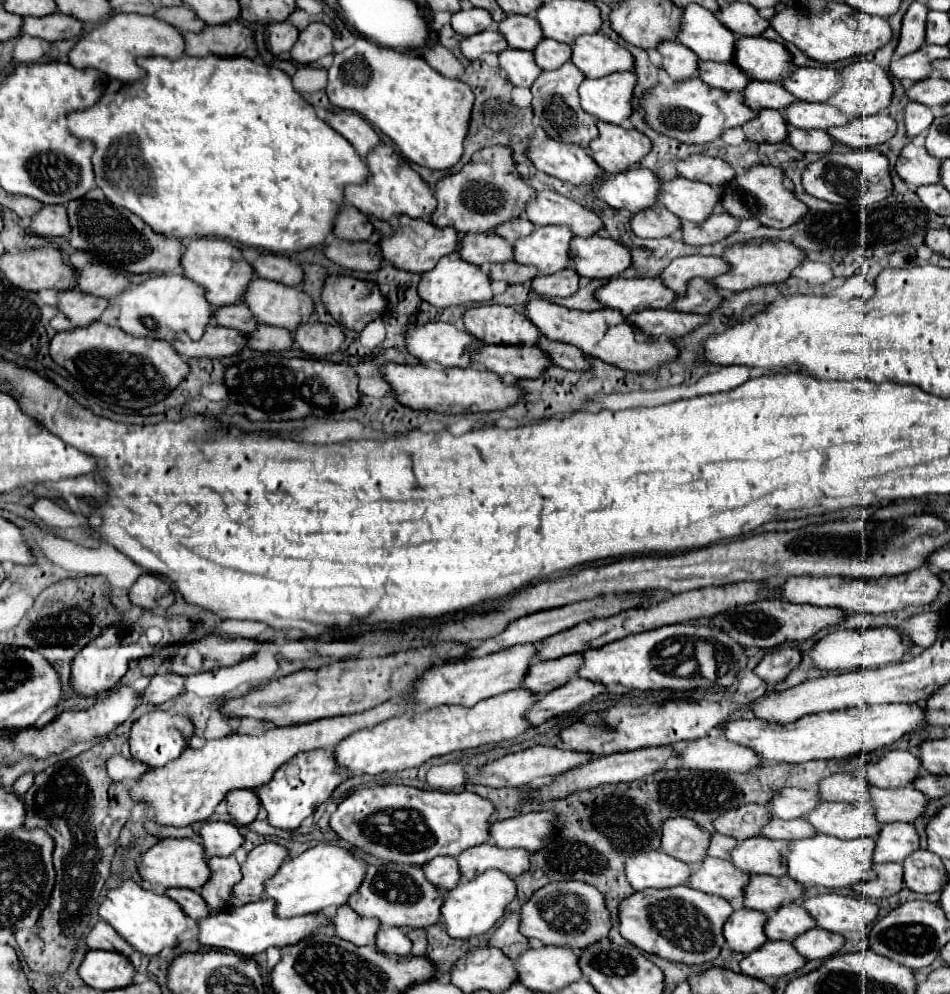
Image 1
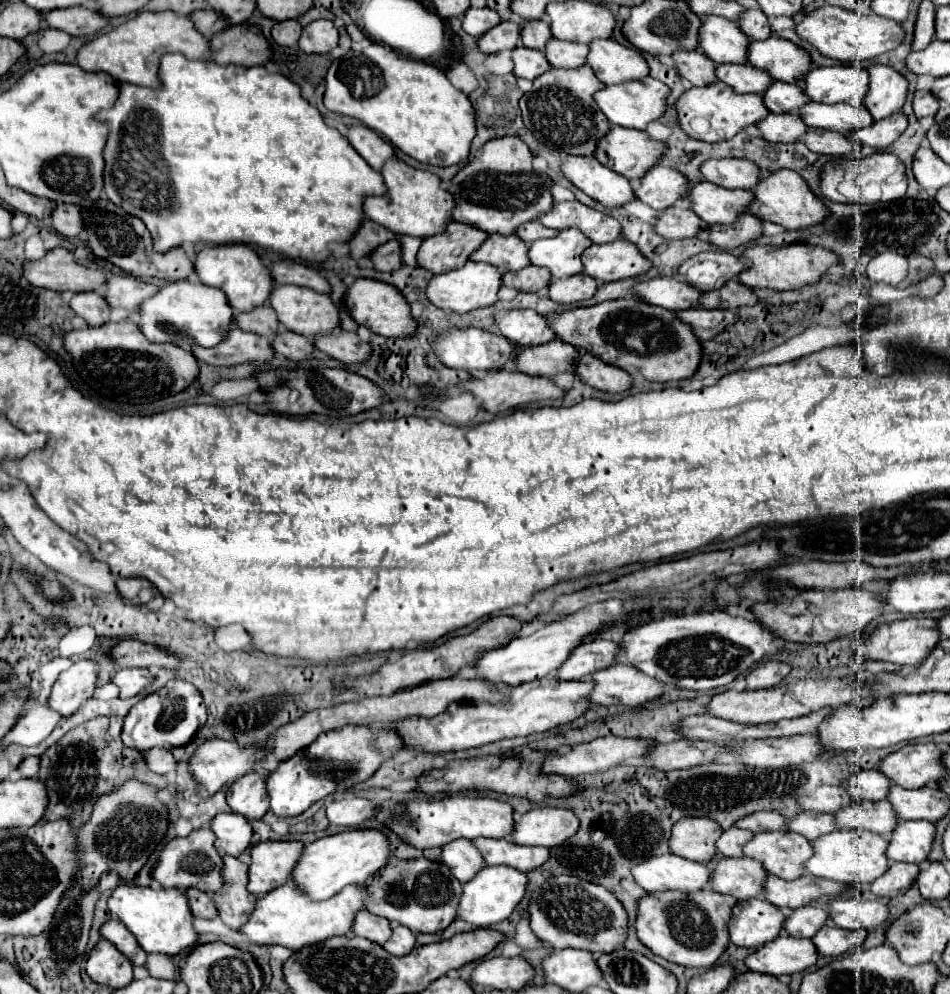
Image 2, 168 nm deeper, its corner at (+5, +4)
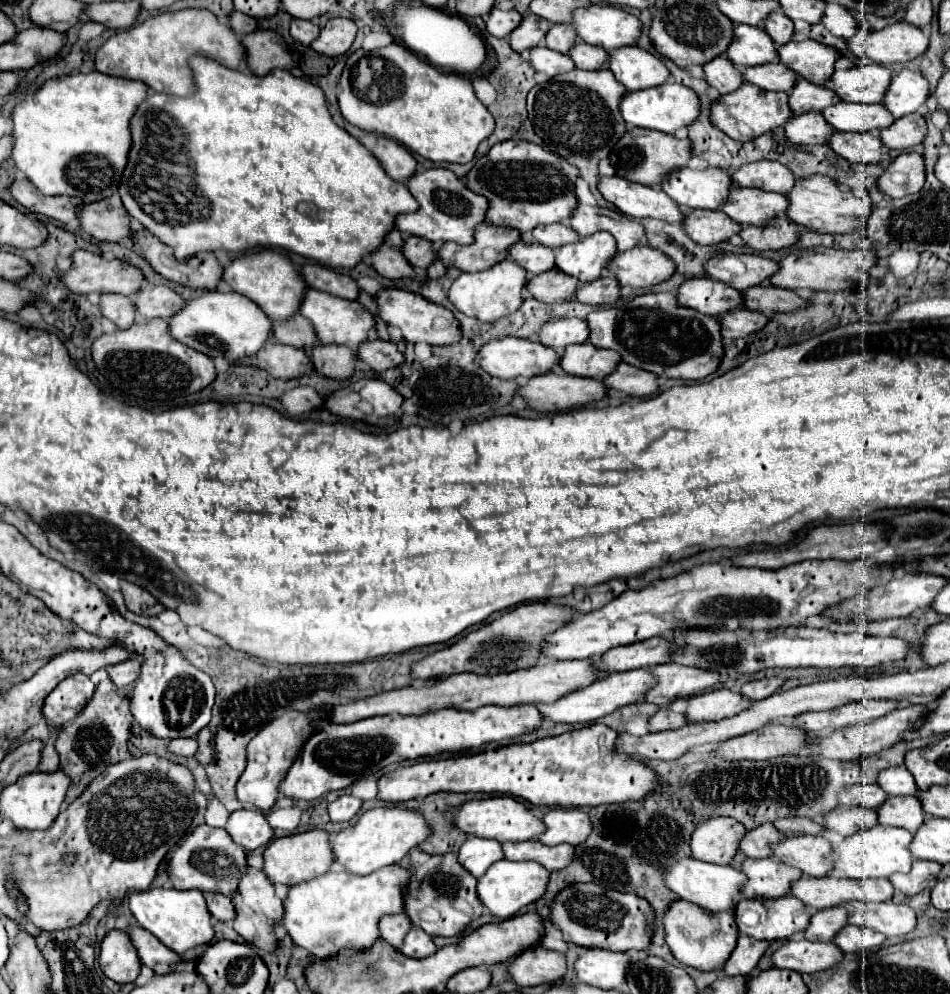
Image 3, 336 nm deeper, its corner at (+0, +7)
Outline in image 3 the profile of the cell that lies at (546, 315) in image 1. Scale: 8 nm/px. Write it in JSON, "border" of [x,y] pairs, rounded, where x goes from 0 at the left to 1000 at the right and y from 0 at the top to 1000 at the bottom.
{"border":[[[679,295],[658,307],[633,309],[618,317],[618,327],[622,347],[649,353],[654,363],[692,379],[736,383],[753,375],[761,359],[755,321],[717,309],[708,295]]]}

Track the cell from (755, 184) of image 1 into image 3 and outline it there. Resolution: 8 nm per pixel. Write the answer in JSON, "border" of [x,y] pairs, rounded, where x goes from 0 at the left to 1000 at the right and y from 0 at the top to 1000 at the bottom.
{"border":[[[854,176],[847,180],[839,180],[835,190],[828,194],[828,200],[831,208],[826,216],[835,224],[860,234],[896,234],[902,232],[904,228],[911,228],[917,216],[915,194],[898,194],[898,192],[887,194],[883,192],[881,184],[868,176]]]}

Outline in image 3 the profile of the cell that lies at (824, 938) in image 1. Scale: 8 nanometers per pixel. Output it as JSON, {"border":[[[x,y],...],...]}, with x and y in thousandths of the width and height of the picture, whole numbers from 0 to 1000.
{"border":[[[892,931],[887,933],[877,949],[887,957],[887,959],[898,959],[898,957],[911,957],[911,955],[919,955],[919,953],[927,953],[932,947],[932,941],[913,935],[913,933],[902,933],[902,931]]]}

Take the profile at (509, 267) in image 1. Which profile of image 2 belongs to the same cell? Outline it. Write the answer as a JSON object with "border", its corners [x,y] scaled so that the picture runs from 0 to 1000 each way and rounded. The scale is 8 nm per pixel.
{"border":[[[556,268],[547,274],[533,274],[531,286],[549,294],[568,294],[579,288],[579,272],[571,268]]]}

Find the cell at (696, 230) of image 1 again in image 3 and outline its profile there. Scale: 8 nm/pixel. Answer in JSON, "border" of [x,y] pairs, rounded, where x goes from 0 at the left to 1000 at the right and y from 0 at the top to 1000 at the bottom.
{"border":[[[820,216],[812,220],[805,228],[780,228],[778,238],[786,248],[805,253],[805,251],[824,251],[839,242],[837,234],[839,226],[828,220],[828,216]]]}

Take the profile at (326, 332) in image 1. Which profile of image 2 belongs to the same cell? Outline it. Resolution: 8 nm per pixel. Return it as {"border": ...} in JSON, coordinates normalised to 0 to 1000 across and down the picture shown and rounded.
{"border":[[[354,332],[349,336],[343,336],[341,340],[331,340],[333,350],[347,356],[356,364],[371,368],[371,366],[383,366],[392,358],[389,344],[381,342],[375,334]]]}

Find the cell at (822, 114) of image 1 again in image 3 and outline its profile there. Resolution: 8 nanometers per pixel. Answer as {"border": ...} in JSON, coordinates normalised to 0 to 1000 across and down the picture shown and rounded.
{"border":[[[883,102],[881,106],[868,108],[864,112],[868,122],[879,128],[881,132],[919,132],[919,130],[929,130],[936,128],[942,120],[940,116],[927,106],[906,106],[906,104],[889,104]]]}

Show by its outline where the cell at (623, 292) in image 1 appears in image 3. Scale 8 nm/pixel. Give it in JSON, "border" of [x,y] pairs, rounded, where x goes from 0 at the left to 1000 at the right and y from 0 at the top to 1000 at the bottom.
{"border":[[[729,279],[719,283],[713,289],[711,299],[715,305],[719,305],[719,309],[753,319],[782,309],[780,295],[776,295],[776,291],[746,279]]]}

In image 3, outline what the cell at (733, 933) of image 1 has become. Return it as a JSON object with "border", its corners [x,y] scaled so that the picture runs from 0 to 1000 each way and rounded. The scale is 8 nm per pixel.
{"border":[[[833,900],[818,902],[818,904],[780,904],[774,910],[774,927],[776,927],[778,939],[799,947],[828,945],[835,939],[845,937],[852,931],[852,925],[854,925],[854,914]]]}

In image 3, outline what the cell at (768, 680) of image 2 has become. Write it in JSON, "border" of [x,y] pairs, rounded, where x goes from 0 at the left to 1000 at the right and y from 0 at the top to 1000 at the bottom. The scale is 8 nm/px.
{"border":[[[814,679],[814,681],[803,681],[803,683],[795,683],[795,685],[788,685],[780,691],[780,697],[793,705],[801,705],[809,699],[814,699],[820,691],[824,689],[824,683]]]}

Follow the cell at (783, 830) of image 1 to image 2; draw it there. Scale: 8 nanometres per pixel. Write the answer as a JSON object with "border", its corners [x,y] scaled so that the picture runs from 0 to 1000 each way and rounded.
{"border":[[[844,817],[838,823],[829,825],[829,835],[848,841],[855,847],[855,845],[859,845],[859,843],[863,843],[867,839],[874,839],[874,837],[878,837],[882,833],[880,833],[880,827],[878,827],[876,819]]]}

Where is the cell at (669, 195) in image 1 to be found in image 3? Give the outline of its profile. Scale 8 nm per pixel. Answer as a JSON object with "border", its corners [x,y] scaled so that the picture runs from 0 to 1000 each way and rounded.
{"border":[[[776,188],[767,190],[759,212],[780,226],[805,226],[816,216],[828,210],[828,198],[814,192],[799,192],[795,188]]]}

